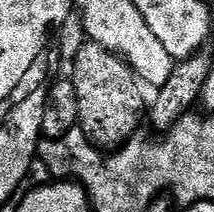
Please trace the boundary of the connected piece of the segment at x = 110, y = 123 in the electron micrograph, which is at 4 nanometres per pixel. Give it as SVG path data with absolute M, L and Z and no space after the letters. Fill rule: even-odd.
M89 44L86 51L81 52L76 64L81 66L73 67L70 79L78 91L80 119L89 138L100 147L112 147L129 140L128 129L134 128L136 121L124 112L127 111L128 105L136 101L137 82L130 76L127 64L119 53L110 53L100 45L93 44ZM83 68L88 70L84 73Z

